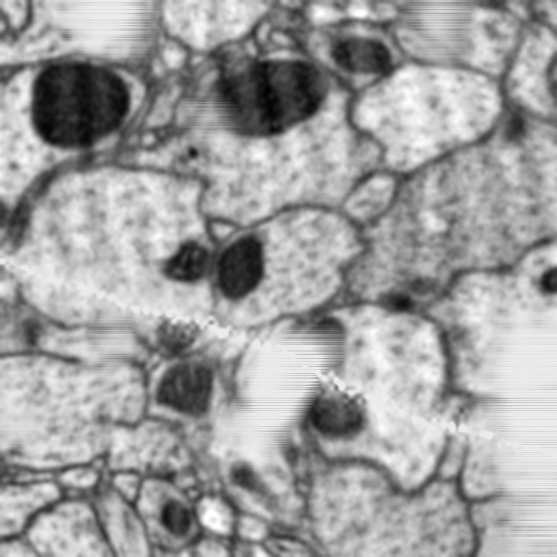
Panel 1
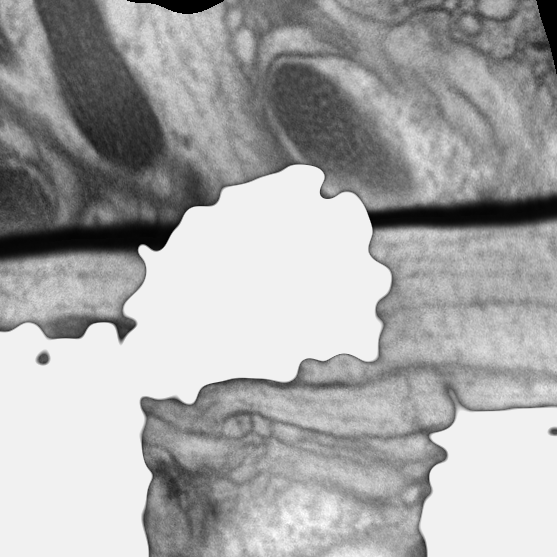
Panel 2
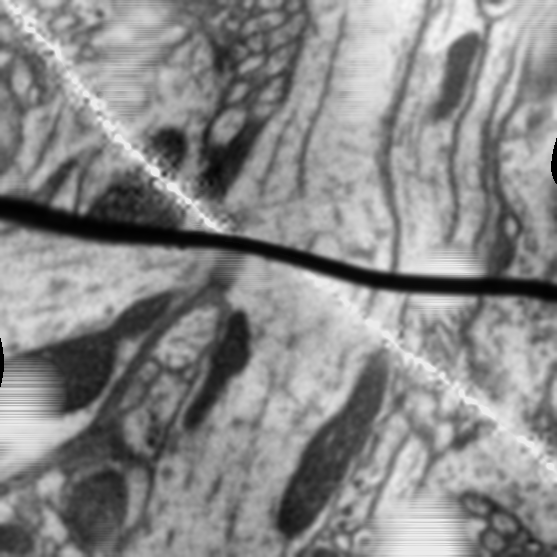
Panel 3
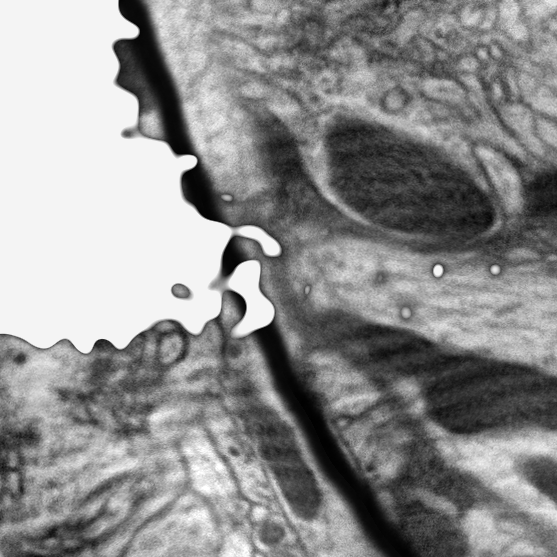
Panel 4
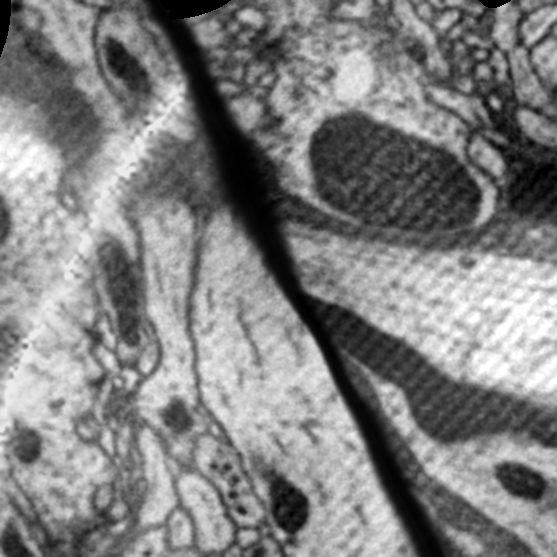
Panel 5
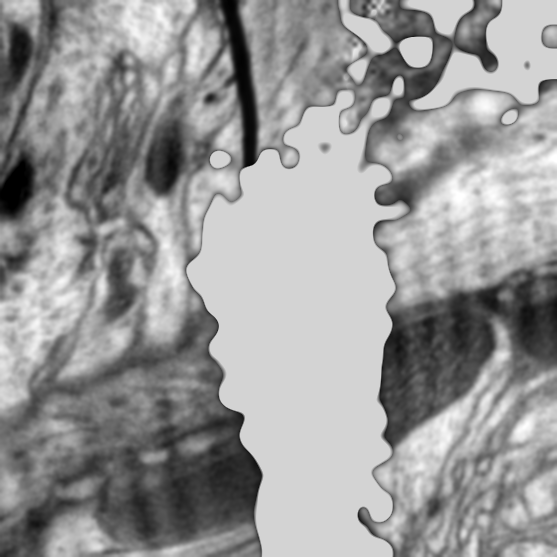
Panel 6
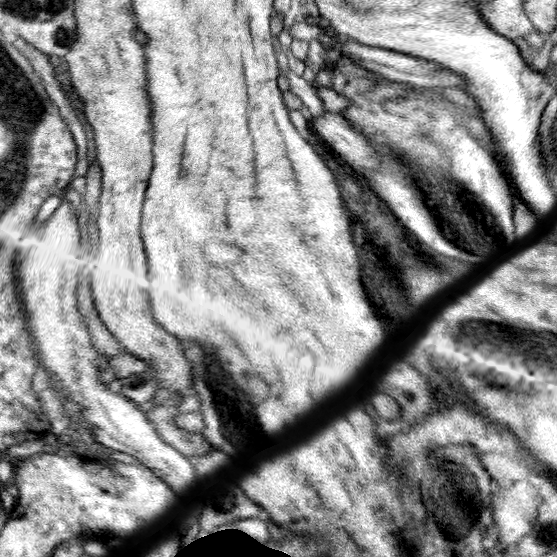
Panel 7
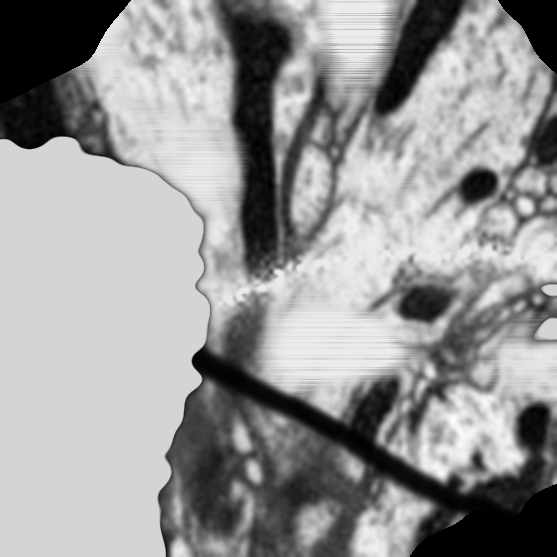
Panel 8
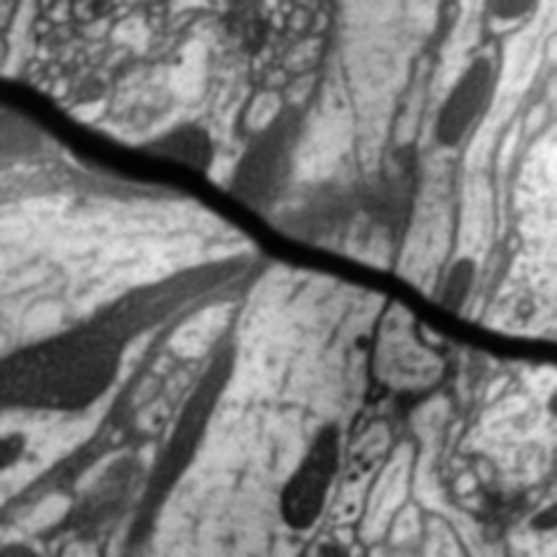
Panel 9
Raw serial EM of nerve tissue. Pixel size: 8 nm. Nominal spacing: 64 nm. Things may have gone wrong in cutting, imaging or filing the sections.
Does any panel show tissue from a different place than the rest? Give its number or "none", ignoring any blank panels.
1

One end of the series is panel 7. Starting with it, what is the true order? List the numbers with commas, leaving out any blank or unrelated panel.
7, 2, 3, 4, 9, 5, 8, 6

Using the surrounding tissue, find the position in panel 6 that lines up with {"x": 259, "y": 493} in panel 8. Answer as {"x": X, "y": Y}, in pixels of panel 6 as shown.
{"x": 127, "y": 462}

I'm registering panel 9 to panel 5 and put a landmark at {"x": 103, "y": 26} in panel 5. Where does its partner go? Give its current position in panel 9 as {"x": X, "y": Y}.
{"x": 489, "y": 55}

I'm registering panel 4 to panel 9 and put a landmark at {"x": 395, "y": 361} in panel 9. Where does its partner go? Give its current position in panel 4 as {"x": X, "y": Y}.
{"x": 204, "y": 369}

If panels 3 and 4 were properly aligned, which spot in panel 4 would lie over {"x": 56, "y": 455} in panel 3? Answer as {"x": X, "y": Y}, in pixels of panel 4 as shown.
{"x": 478, "y": 484}

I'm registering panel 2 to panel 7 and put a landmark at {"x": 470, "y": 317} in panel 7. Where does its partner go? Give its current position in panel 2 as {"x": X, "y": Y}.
{"x": 159, "y": 131}

